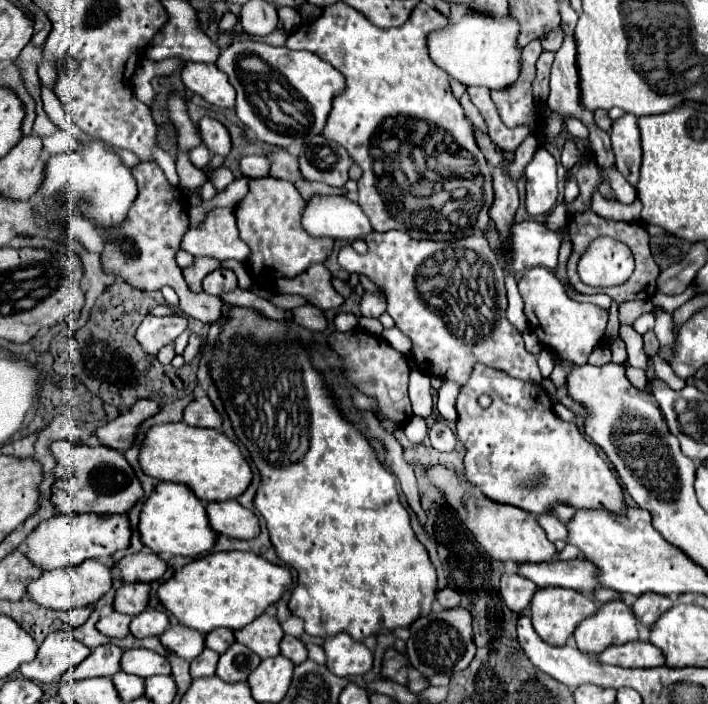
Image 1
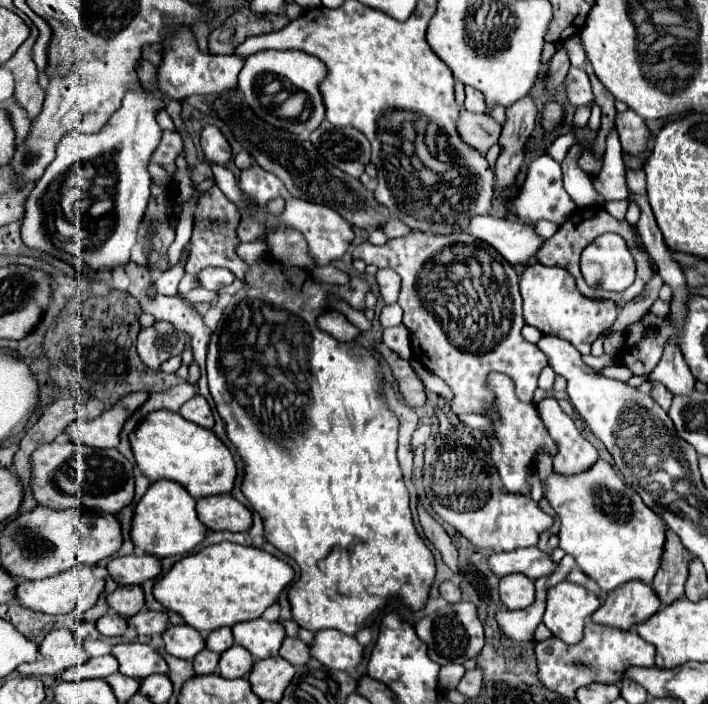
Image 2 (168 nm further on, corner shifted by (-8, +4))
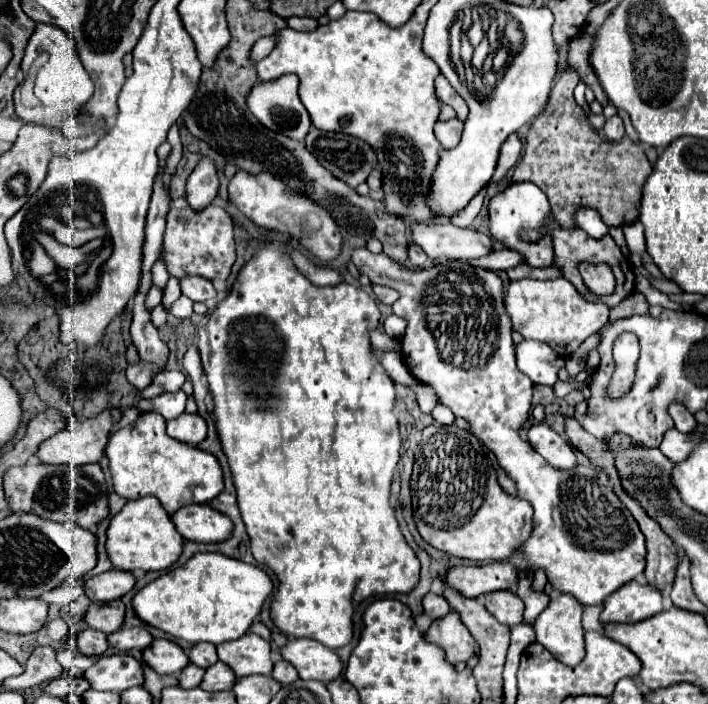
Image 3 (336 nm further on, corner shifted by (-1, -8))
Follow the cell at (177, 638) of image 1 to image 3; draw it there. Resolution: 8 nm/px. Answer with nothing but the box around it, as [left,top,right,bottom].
[142,640,190,674]

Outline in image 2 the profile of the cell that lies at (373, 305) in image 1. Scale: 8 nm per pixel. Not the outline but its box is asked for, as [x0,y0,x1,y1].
[377,270,401,304]

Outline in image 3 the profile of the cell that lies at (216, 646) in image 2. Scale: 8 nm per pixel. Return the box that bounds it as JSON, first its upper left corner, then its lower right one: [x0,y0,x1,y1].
[190,642,218,668]

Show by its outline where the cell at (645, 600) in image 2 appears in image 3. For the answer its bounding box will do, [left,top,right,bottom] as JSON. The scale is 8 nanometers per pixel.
[600,582,662,624]

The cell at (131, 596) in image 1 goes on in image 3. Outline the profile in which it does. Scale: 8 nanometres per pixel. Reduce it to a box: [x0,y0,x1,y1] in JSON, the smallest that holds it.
[86,602,124,634]

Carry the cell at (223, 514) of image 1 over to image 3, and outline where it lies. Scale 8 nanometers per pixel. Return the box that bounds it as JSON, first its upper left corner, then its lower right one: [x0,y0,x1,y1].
[172,504,234,542]

